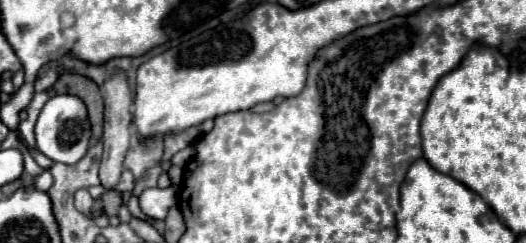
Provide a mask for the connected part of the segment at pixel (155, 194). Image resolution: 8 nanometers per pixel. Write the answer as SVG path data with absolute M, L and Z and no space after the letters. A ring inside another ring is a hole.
M167 187L167 189L145 189L139 195L139 207L141 211L151 217L151 219L165 219L169 207L177 203L177 187Z

